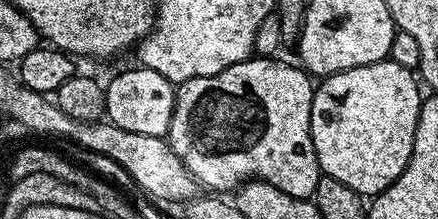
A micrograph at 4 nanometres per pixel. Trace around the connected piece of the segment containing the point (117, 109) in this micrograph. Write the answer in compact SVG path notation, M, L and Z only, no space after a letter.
M133 65L130 71L121 71L105 87L105 115L108 122L127 129L127 133L147 133L147 137L168 136L177 93L175 84L163 73Z

